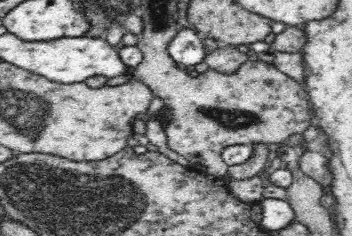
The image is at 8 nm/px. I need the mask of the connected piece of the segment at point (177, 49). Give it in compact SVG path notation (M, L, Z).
M192 28L177 32L175 38L169 42L167 50L175 63L186 66L195 66L204 62L207 54L201 38L197 37Z

